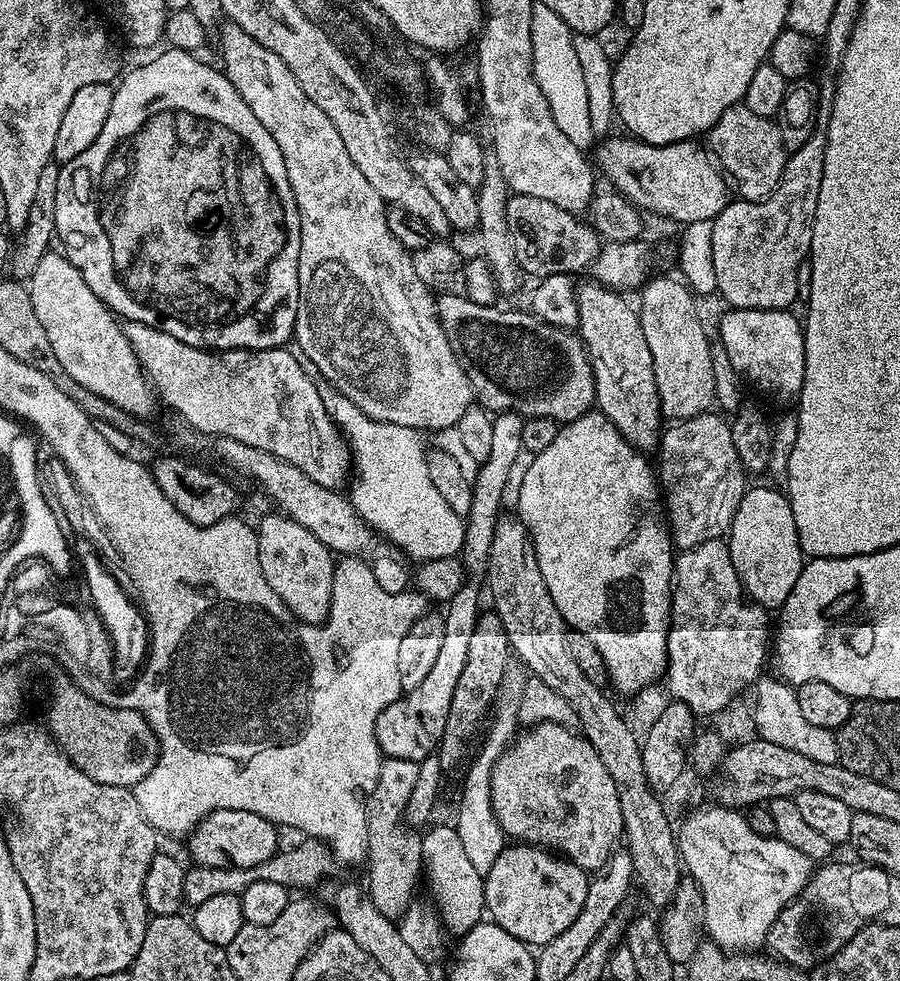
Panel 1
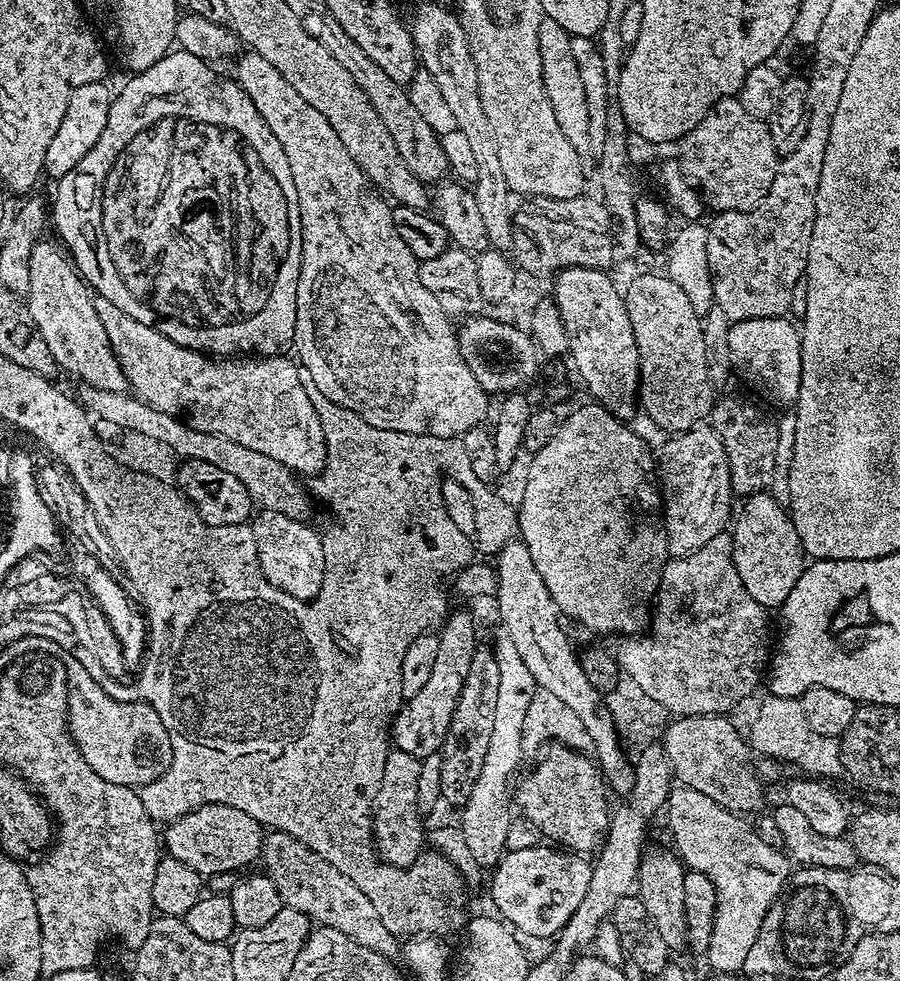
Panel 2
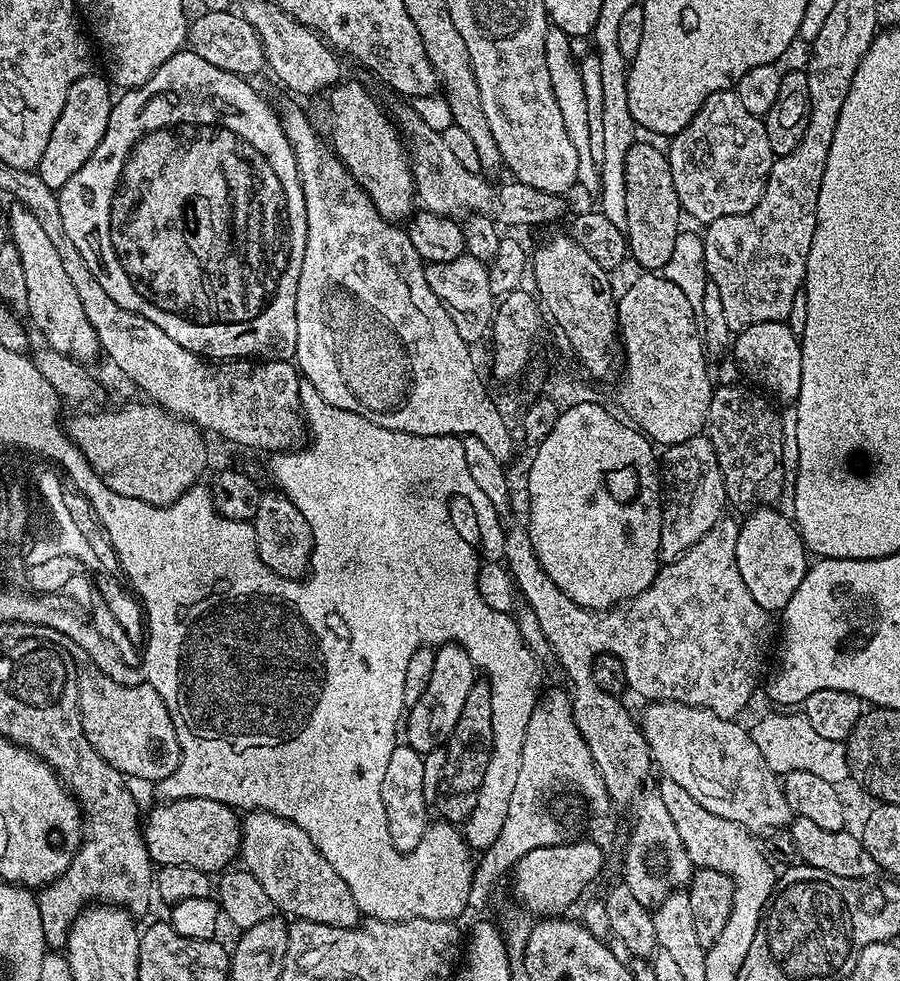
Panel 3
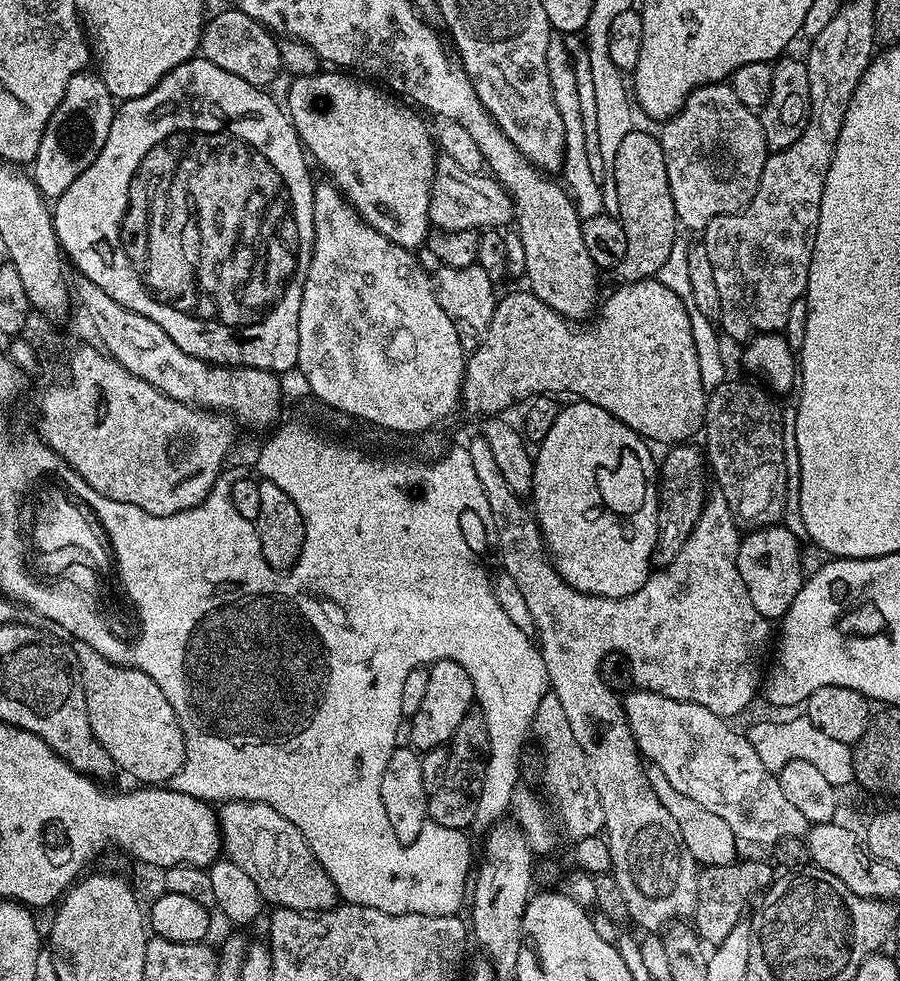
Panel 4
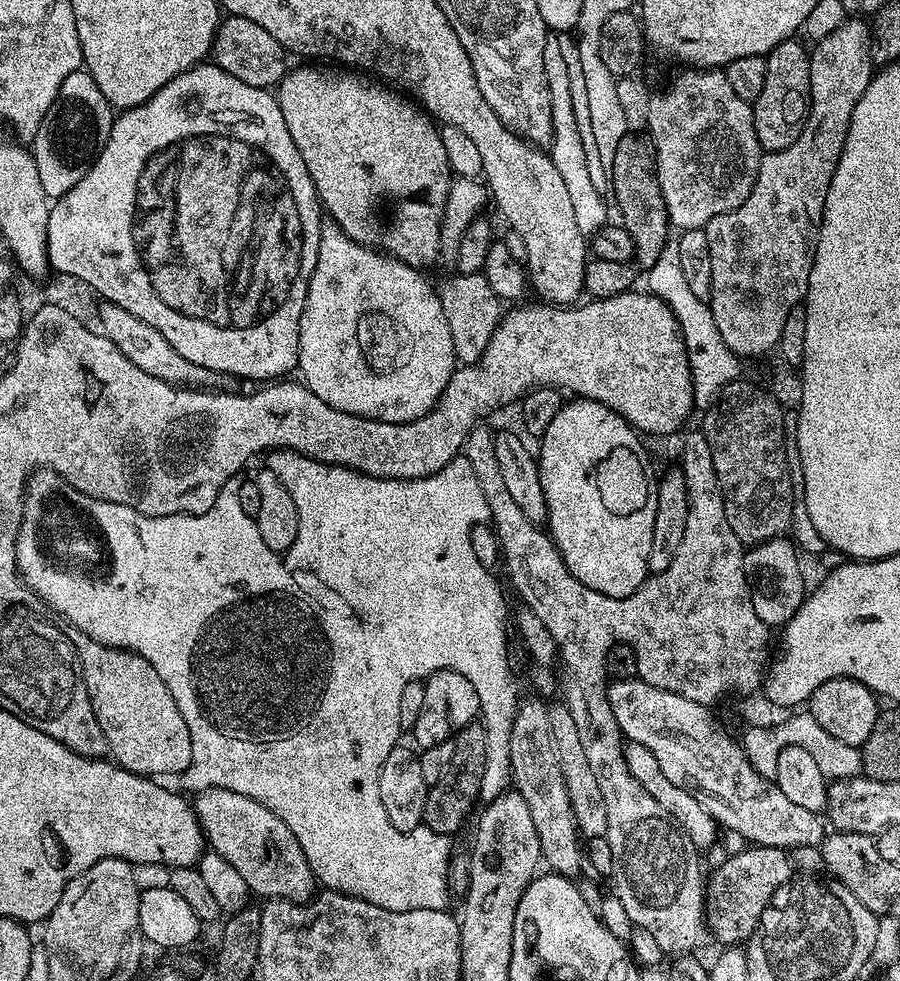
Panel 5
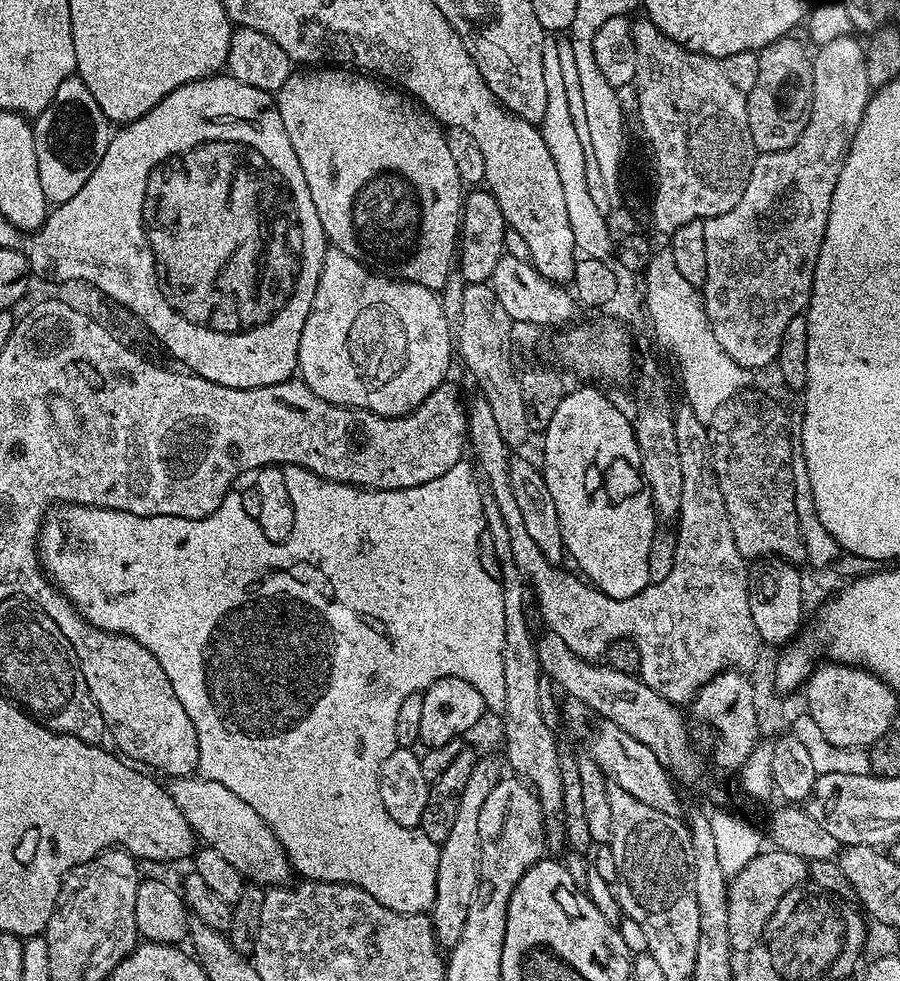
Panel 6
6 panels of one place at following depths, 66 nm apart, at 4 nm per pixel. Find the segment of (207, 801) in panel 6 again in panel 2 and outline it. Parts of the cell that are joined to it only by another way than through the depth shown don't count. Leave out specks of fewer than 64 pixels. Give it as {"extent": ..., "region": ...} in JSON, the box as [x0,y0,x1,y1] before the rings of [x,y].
{"extent":[262,831,402,958],"region":[[[269,831],[264,837],[264,850],[262,853],[263,871],[278,886],[278,894],[282,898],[285,908],[293,908],[302,914],[306,914],[313,925],[338,930],[338,934],[346,934],[358,946],[366,946],[366,950],[374,950],[378,954],[389,958],[401,955],[402,944],[374,910],[370,898],[338,870],[326,858],[322,858],[310,849],[298,838],[294,838],[285,832]]]}

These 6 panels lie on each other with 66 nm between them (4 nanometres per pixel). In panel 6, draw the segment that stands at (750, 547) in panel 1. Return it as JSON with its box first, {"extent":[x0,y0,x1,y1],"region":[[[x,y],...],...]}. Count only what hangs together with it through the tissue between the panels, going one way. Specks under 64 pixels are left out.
{"extent":[748,558,806,645],"region":[[[765,558],[757,560],[748,569],[748,597],[750,598],[750,614],[754,617],[754,626],[758,626],[758,634],[765,645],[787,645],[797,639],[796,631],[800,628],[800,619],[804,616],[804,593],[806,588],[801,583],[802,572],[795,563],[784,559]]]}

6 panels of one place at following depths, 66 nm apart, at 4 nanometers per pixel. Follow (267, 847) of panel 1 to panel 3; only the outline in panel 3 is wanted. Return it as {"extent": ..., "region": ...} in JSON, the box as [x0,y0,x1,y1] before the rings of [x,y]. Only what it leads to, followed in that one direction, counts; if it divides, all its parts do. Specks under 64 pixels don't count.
{"extent":[142,798,242,874],"region":[[[186,798],[160,802],[157,805],[149,816],[147,813],[142,824],[144,841],[153,865],[185,864],[216,874],[227,869],[233,863],[232,859],[235,861],[239,857],[242,820],[237,809],[222,802],[214,802],[210,798]]]}

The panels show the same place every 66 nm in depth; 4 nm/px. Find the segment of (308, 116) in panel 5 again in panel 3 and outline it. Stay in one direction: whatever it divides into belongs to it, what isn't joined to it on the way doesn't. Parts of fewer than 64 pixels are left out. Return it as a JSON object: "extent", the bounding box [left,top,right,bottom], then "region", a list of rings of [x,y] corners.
{"extent":[328,79,417,222],"region":[[[345,79],[337,83],[329,93],[328,128],[332,131],[330,143],[332,149],[340,155],[340,160],[350,170],[350,174],[362,186],[362,190],[372,199],[376,208],[387,220],[404,222],[413,215],[414,201],[417,199],[416,184],[412,178],[412,168],[409,164],[409,149],[405,137],[392,116],[383,106],[363,88],[356,80]]]}

